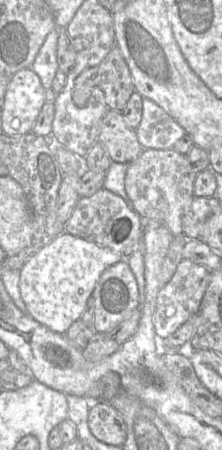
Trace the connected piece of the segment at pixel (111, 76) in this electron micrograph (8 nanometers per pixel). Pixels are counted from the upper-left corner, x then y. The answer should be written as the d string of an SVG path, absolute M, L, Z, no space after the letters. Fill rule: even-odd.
M114 45L99 65L85 69L76 78L73 89L74 104L84 107L95 86L104 92L109 109L120 112L134 93L130 69L117 45Z

